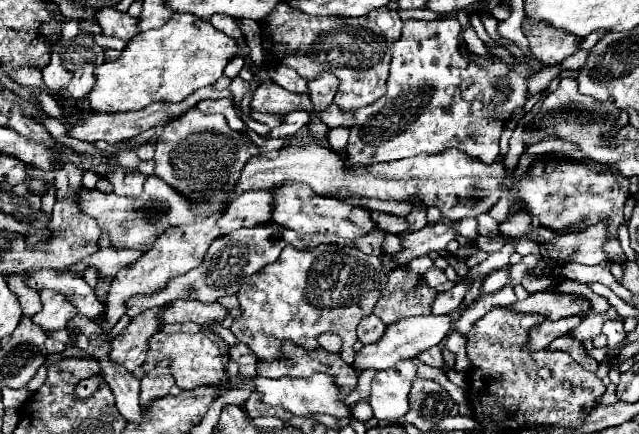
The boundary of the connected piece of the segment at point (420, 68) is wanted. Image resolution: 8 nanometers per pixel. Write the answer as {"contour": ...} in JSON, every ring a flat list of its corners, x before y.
{"contour":[[440,19,440,21,406,21,402,29,402,39,394,43,388,91,382,99,372,103,370,107,362,107,356,111,356,125,350,127,346,167,352,165,374,165,384,161,396,161,402,157,412,157,420,153,440,153,446,149,466,151,472,159,482,159,482,163,492,163,498,159,498,141,504,129,504,123,510,119,516,107,526,103,526,79,528,75,542,69,542,65,534,59,532,53,524,53,530,57,530,67,516,61,512,67,494,61,470,61,458,53,458,21,456,19]]}

